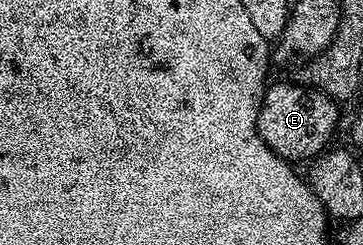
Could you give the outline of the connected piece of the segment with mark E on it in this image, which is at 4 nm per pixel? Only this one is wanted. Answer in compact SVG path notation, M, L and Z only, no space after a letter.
M277 81L273 85L272 82L261 99L261 110L257 116L257 130L267 147L271 147L277 157L290 163L305 160L308 162L324 153L337 129L338 102L321 89L312 88L305 83L300 84Z

